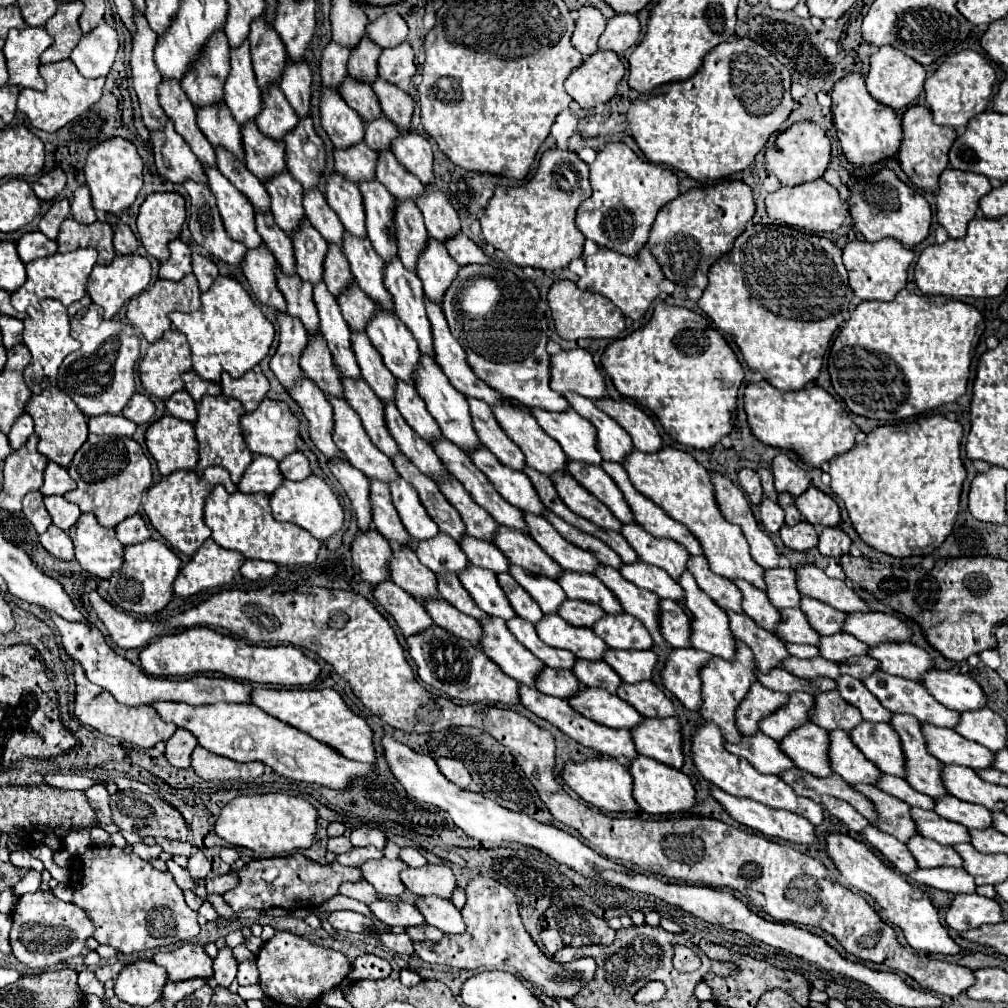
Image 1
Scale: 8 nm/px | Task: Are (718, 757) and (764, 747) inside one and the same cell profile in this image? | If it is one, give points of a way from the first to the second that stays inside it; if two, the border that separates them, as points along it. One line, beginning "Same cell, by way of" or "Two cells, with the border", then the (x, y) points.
Two cells, with the border (725, 740), (725, 748), (732, 755), (748, 760), (753, 765), (753, 768), (760, 773), (780, 776)

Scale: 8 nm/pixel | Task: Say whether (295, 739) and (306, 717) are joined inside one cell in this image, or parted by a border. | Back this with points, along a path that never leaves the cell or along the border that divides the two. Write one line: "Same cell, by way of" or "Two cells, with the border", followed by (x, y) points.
Two cells, with the border (275, 718), (293, 728), (297, 728), (297, 730), (301, 730), (301, 732), (305, 732), (311, 738), (315, 738), (315, 740), (324, 744)

